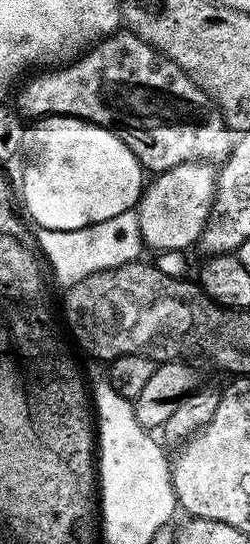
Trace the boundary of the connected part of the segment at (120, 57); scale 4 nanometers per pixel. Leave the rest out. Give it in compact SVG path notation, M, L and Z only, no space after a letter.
M115 32L81 56L23 81L17 109L26 116L64 114L108 128L151 172L166 171L186 161L225 159L232 149L231 131L222 130L222 111L210 95L143 38L133 32L122 33Z

